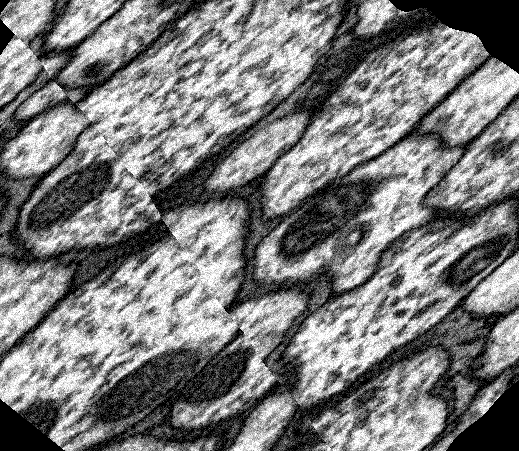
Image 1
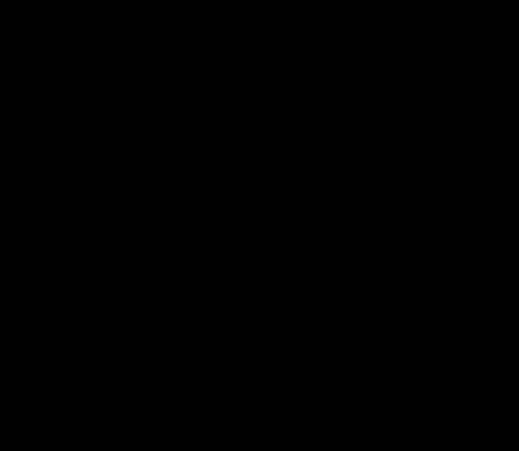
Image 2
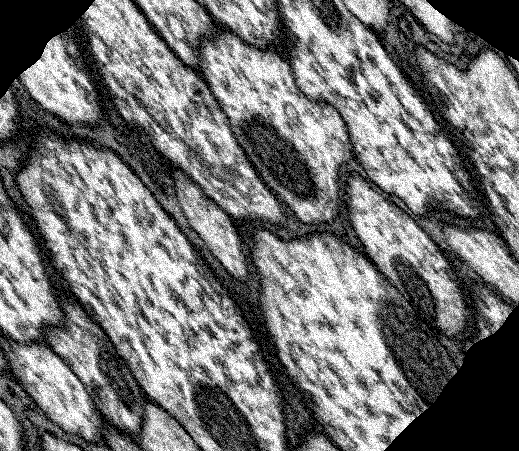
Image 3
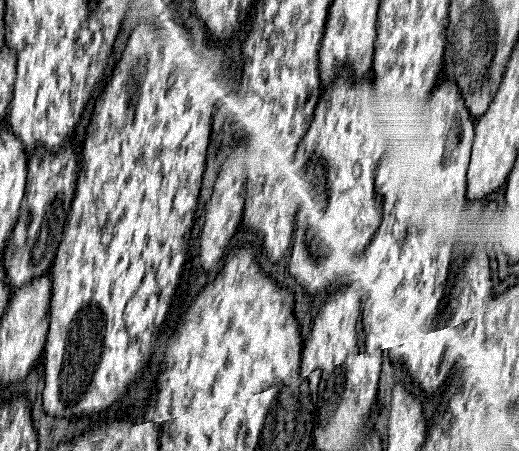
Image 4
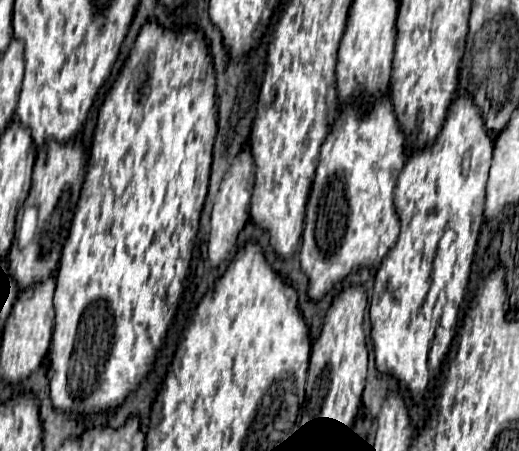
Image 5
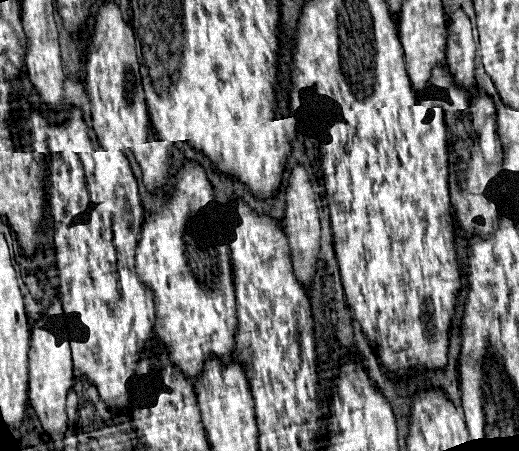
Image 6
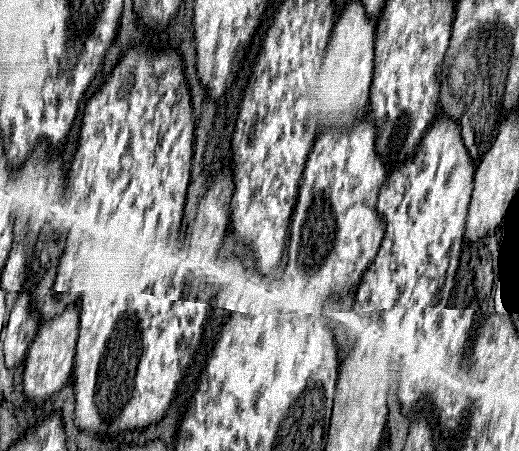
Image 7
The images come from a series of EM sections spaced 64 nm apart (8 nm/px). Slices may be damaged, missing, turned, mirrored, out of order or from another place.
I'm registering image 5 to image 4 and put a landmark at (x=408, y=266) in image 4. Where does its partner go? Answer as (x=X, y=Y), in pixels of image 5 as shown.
(x=424, y=269)

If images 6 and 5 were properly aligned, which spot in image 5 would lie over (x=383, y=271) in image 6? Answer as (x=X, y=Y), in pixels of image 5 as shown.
(x=172, y=144)

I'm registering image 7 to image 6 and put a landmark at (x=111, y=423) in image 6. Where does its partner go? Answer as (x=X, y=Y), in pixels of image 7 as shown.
(x=457, y=94)

